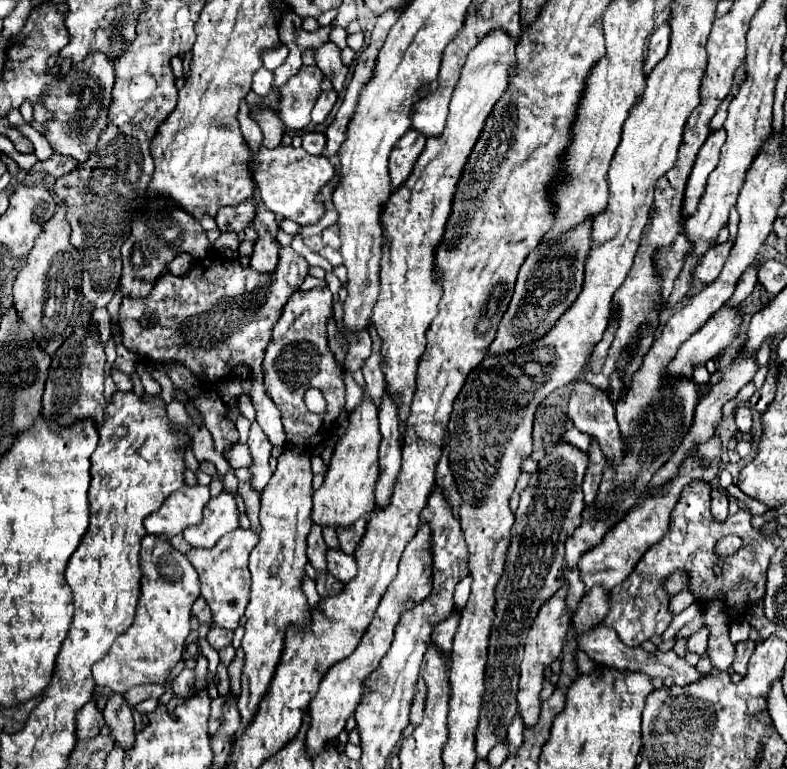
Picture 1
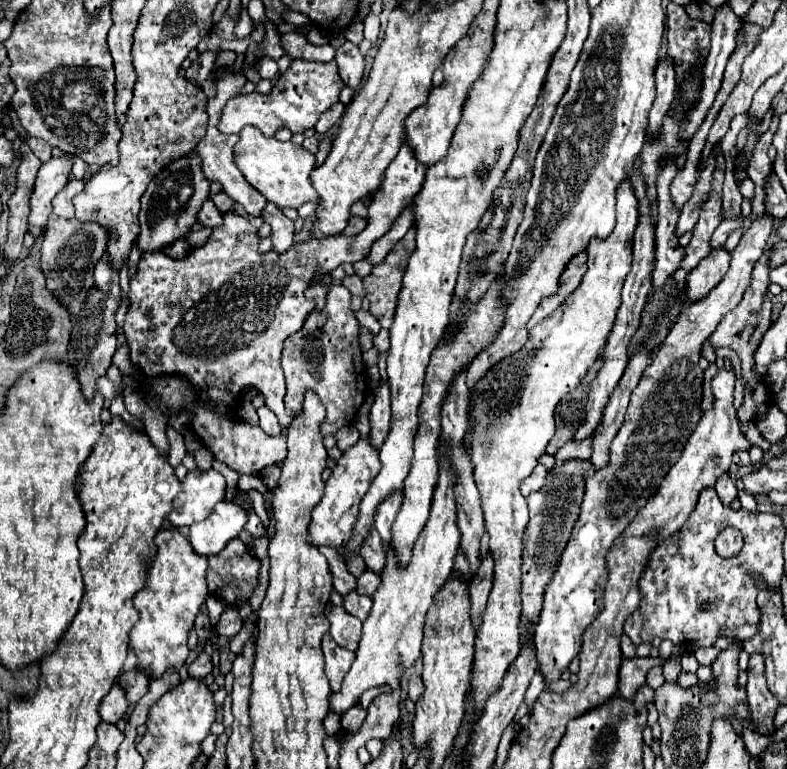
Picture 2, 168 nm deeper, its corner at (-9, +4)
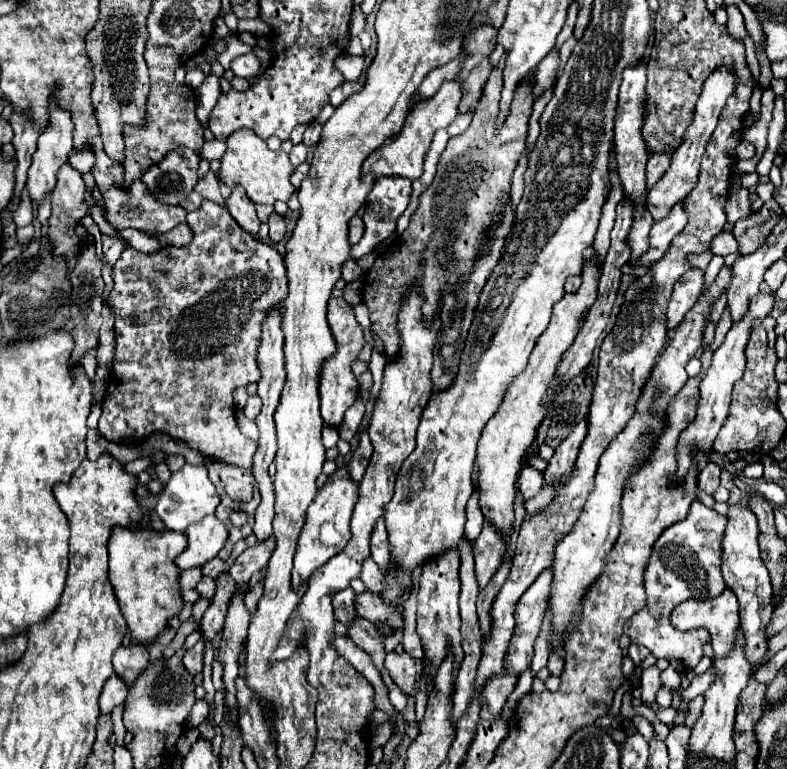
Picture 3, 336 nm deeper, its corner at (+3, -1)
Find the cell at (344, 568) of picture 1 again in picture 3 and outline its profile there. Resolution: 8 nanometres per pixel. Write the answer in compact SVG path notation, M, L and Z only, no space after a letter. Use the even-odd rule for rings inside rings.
M365 591L361 595L355 597L355 607L359 617L371 621L373 625L379 625L379 621L391 621L391 625L399 625L399 631L403 631L405 621L403 621L403 613L395 613L395 609L391 609L391 605L383 603L375 593Z

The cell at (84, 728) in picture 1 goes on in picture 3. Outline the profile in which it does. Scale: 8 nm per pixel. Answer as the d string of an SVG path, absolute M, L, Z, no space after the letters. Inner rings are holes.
M113 673L113 675L105 681L105 687L103 687L103 691L101 691L101 699L99 699L101 713L111 713L115 705L125 703L127 693L129 693L127 683L125 683L121 677L117 677L117 673Z

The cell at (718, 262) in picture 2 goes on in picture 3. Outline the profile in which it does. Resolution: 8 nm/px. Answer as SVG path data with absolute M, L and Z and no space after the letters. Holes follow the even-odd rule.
M689 269L677 283L667 307L667 329L679 327L679 321L683 321L685 313L697 303L699 295L703 291L703 271Z

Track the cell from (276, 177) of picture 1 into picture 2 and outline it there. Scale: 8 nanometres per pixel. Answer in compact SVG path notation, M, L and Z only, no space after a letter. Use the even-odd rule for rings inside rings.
M245 126L239 134L239 142L235 144L233 158L247 182L277 208L299 208L307 202L319 204L319 194L315 192L309 178L311 170L315 168L315 154L307 152L303 146L297 146L293 142L279 142L273 136L265 138L257 128Z

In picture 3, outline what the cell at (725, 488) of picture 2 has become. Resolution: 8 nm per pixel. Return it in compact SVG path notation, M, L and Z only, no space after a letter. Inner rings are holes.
M707 461L707 465L701 469L701 473L697 477L699 489L703 489L705 493L711 495L719 487L719 473L721 473L721 467L713 461Z

